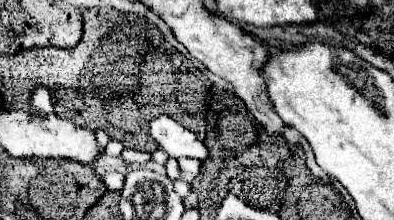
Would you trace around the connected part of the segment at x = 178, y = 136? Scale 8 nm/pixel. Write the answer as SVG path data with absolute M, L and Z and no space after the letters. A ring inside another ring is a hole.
M157 116L151 120L151 136L159 148L163 148L173 158L197 158L201 162L209 158L207 146L197 140L191 130L183 128L169 116Z

